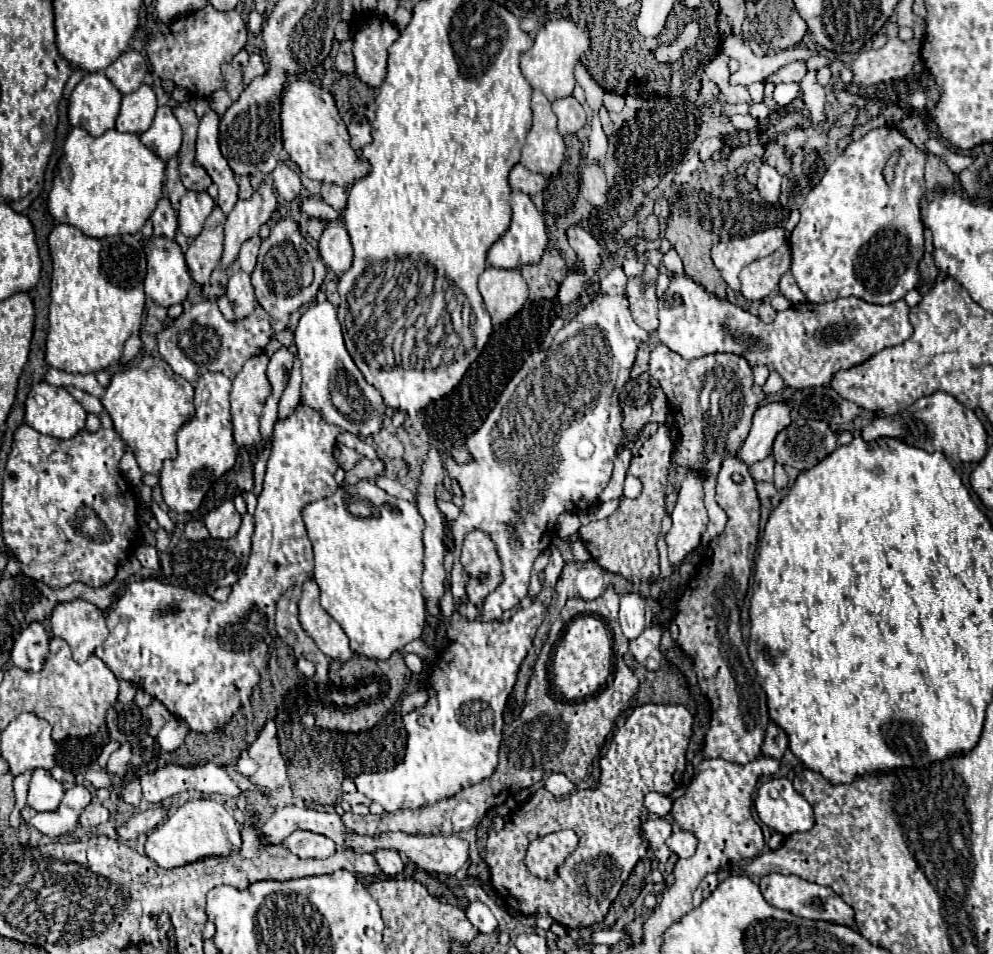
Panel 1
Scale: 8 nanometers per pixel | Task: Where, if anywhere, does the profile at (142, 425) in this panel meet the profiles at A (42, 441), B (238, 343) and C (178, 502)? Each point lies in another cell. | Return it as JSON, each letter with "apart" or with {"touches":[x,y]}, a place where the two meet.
{"A":{"touches":[121,437]},"B":{"touches":[172,369]},"C":{"touches":[179,429]}}

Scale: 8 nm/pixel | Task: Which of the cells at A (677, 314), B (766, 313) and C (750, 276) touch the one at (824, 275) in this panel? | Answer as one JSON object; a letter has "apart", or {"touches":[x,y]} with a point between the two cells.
{"A":{"touches":[854,297]},"B":"apart","C":{"touches":[790,254]}}

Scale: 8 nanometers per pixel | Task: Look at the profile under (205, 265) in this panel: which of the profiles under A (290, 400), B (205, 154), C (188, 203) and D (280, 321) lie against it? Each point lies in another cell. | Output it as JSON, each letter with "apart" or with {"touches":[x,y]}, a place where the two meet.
{"A":"apart","B":{"touches":[221,209]},"C":{"touches":[205,221]},"D":"apart"}

